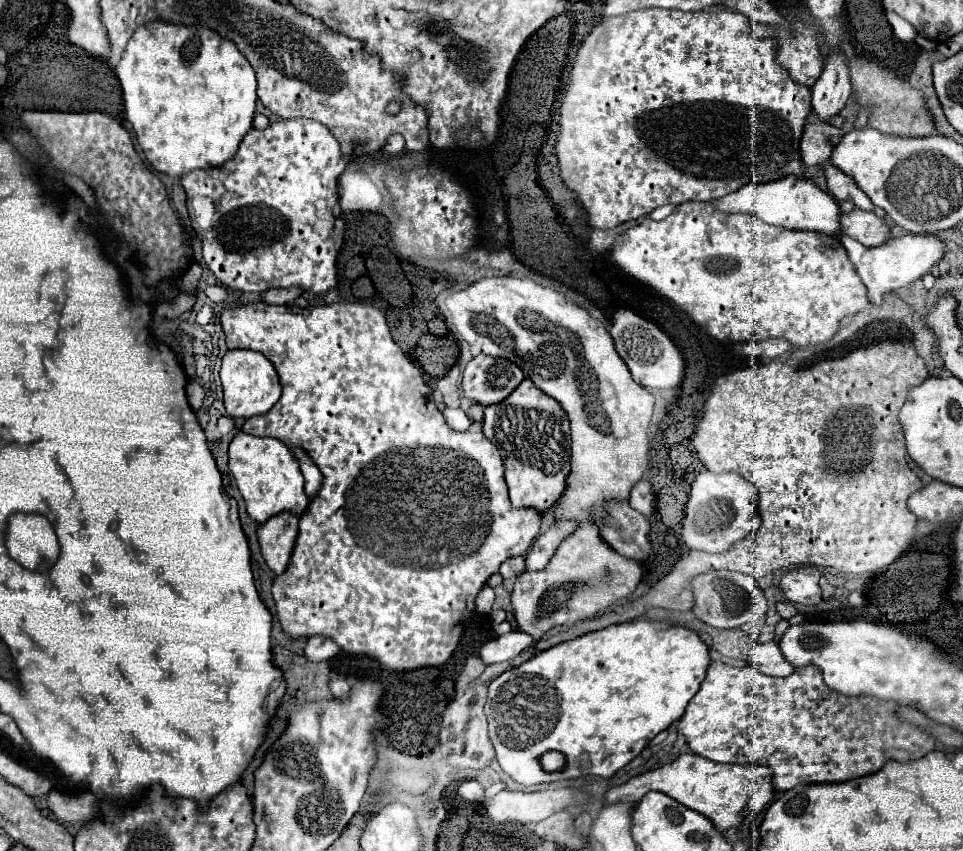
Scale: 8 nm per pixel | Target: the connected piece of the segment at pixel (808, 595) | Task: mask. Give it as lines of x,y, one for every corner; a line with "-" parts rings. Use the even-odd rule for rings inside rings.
801,566
785,572
779,588
787,602
817,606
823,600
819,578
821,578
821,572
815,566

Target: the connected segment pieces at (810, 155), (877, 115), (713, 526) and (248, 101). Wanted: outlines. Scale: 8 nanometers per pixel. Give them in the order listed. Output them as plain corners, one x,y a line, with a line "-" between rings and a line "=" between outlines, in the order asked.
829,122
807,124
801,138
801,158
807,166
817,166
829,160
833,148
843,138
843,132
=
849,60
849,68
851,68
851,84
855,90
857,102
871,106
871,116
869,116
871,128
879,130
881,134
909,136
909,138
923,138
933,134
933,122
923,102
923,94
911,88
909,82
865,60
=
709,470
699,472
699,476
691,486
691,494
683,518
681,536
687,548
719,554
733,548
739,540
753,534
759,526
761,526
759,494
749,480
733,472
725,472
725,474
713,474
=
147,22
141,28
135,30
135,34
131,36
121,62
117,64
117,78
121,82
123,88
123,102
125,102
125,116
131,122
137,142
141,146
141,150
147,156
147,162
159,170
165,172
171,178
181,178
185,174
189,174
191,170
211,170
215,166
225,164
227,160
231,160
239,148
239,142
243,140
243,136
251,130
253,124
253,116
255,116
255,104
257,104
257,80
255,80
255,72
253,68
247,64
247,60
241,56
241,52
233,46
233,44
223,44
223,38
219,34
215,34
209,28
187,28
187,26
175,26
169,22

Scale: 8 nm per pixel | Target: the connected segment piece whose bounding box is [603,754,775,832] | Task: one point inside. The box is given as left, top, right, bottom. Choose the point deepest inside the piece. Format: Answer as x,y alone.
725,793

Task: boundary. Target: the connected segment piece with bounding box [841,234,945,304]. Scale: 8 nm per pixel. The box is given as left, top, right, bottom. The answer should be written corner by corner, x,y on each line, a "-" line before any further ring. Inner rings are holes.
905,234
899,238
891,238
875,248
867,248
849,236
843,236
841,242
849,254
849,260
853,262
855,270
869,290
871,304
881,304
883,294
899,290
925,276
945,254
945,242
935,234

